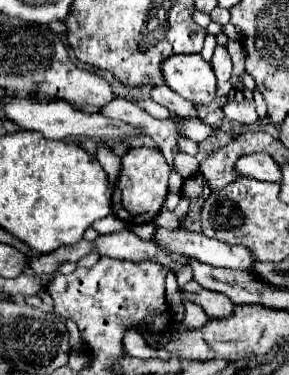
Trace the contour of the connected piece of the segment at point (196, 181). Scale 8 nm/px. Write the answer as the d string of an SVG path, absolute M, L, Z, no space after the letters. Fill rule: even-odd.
M194 174L184 180L182 194L188 198L188 202L196 202L200 198L202 190L204 190L204 176L202 174Z

